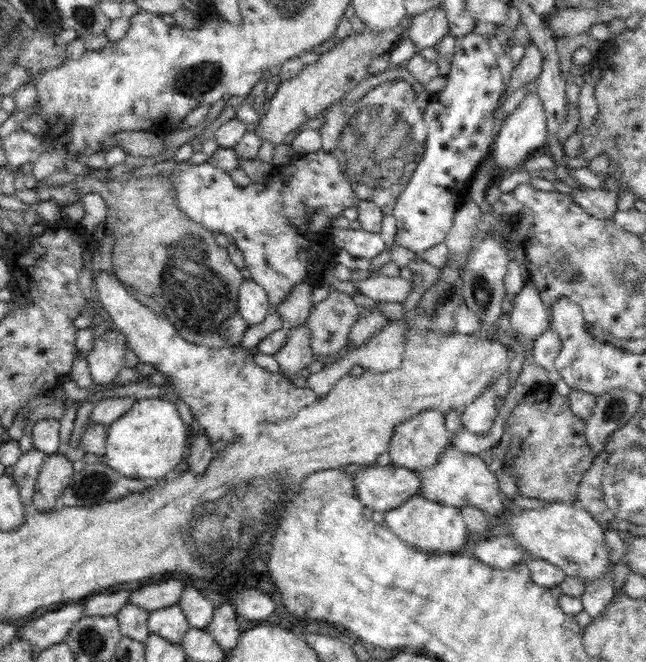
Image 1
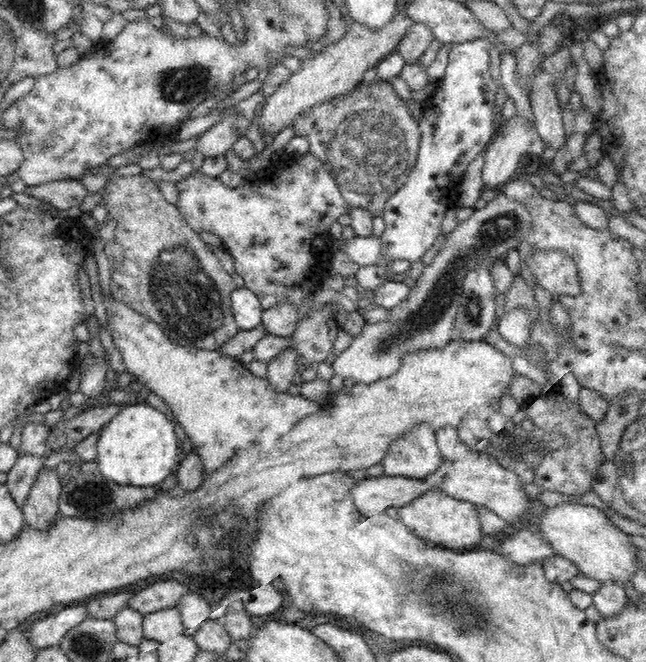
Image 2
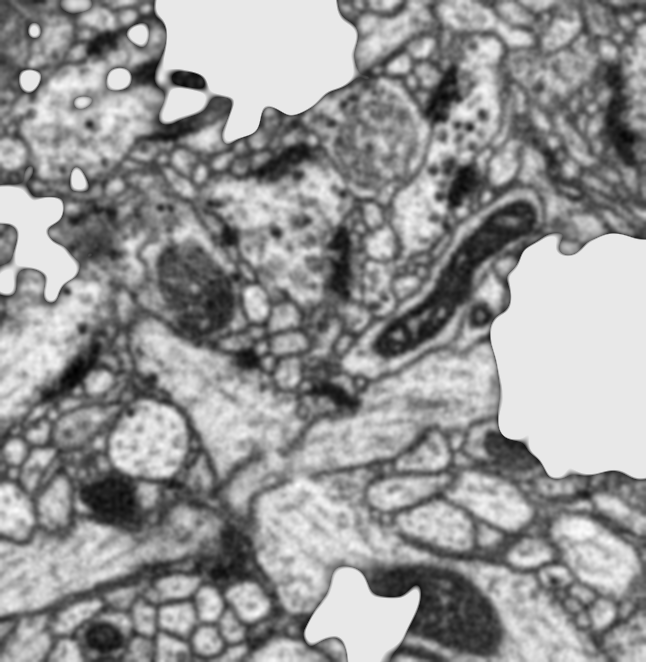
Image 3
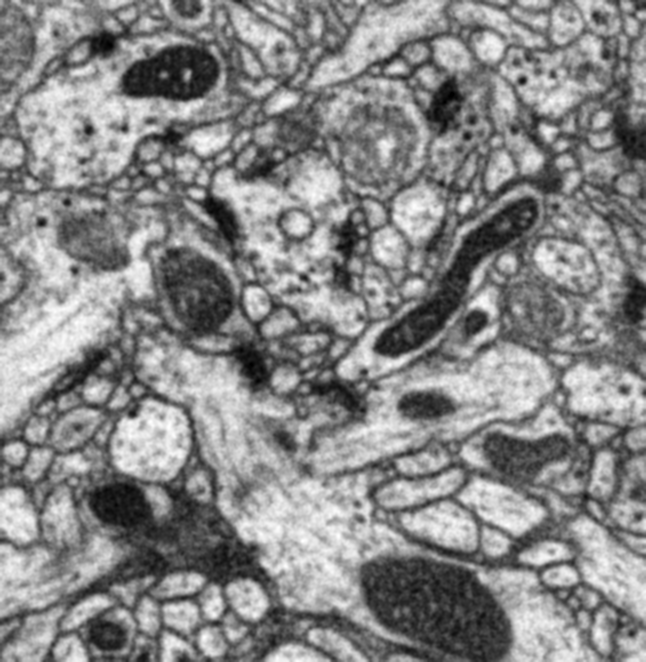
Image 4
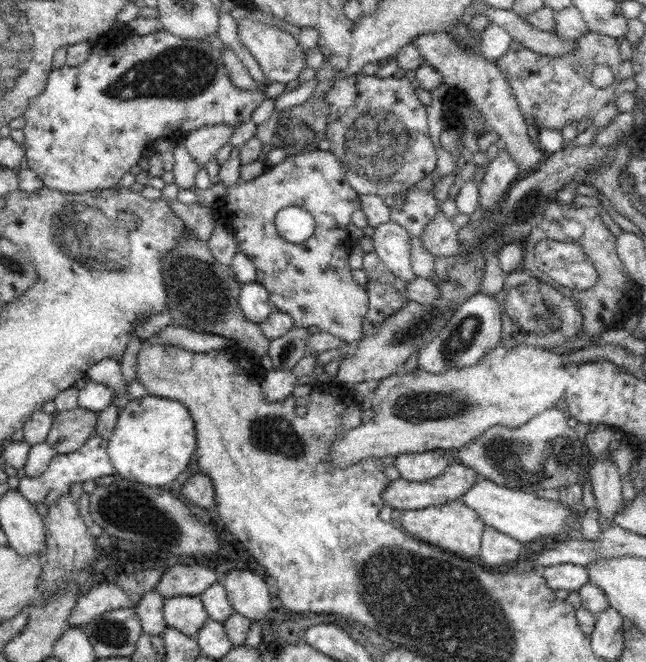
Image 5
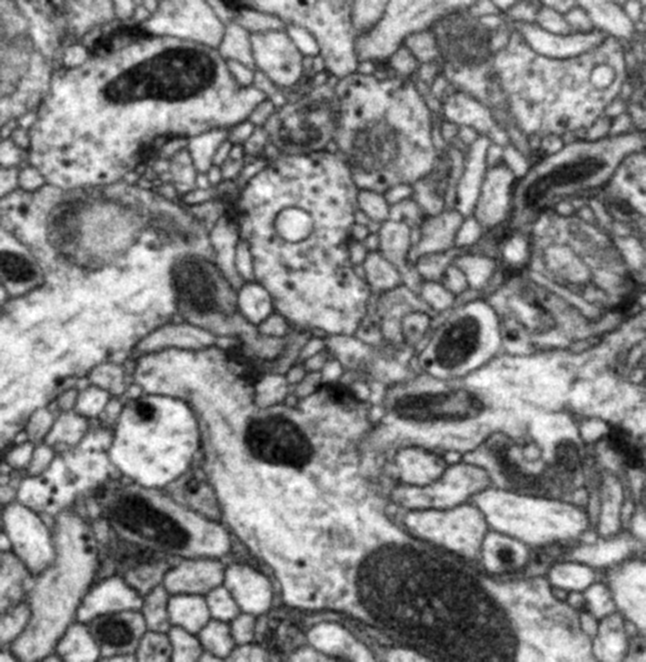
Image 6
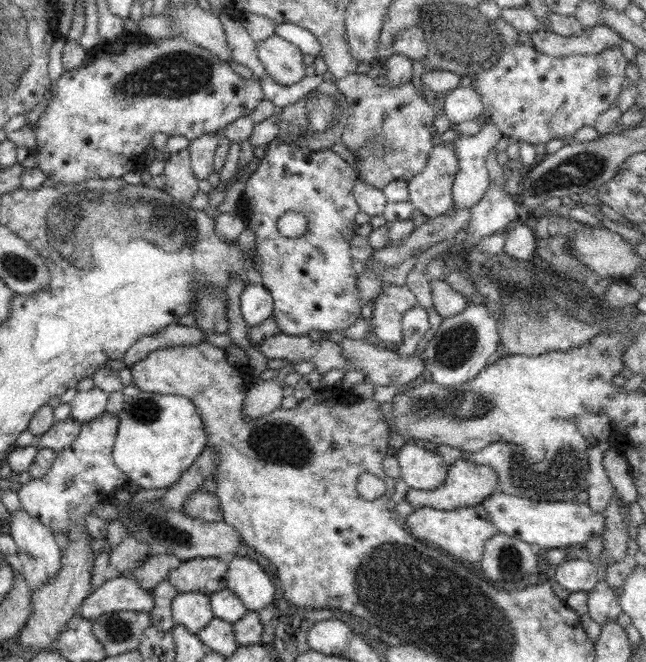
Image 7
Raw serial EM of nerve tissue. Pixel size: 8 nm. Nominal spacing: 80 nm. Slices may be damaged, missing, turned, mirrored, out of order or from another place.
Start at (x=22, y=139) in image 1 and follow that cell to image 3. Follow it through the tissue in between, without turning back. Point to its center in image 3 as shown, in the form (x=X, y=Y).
(x=9, y=152)

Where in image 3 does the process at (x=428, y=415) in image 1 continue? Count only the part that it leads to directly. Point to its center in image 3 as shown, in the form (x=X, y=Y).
(x=431, y=454)

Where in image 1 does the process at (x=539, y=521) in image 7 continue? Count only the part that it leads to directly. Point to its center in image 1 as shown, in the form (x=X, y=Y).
(x=462, y=480)

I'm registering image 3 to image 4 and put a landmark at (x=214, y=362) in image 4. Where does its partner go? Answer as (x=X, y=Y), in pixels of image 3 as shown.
(x=214, y=362)

